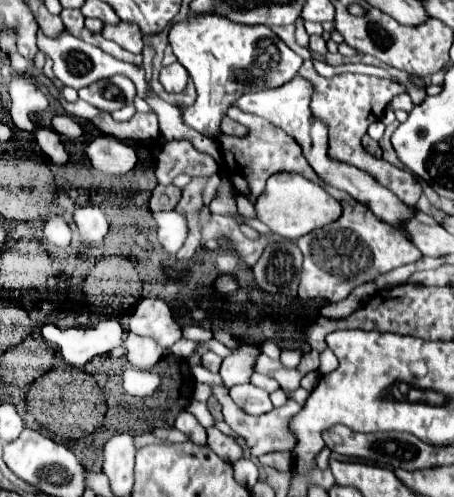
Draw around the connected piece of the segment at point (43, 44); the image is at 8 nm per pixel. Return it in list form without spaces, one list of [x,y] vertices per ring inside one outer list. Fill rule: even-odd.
[[[38,31],[38,49],[42,53],[48,55],[52,61],[54,61],[54,75],[68,87],[72,89],[82,89],[82,87],[88,87],[90,83],[98,81],[98,79],[106,79],[110,75],[116,75],[116,73],[124,73],[128,75],[134,85],[138,87],[138,93],[144,97],[146,93],[146,79],[144,79],[144,67],[140,65],[130,65],[130,63],[124,63],[124,61],[118,61],[114,59],[112,55],[104,53],[102,49],[90,45],[90,43],[84,43],[80,41],[78,37],[70,35],[70,33],[62,33],[58,39],[50,39],[46,37],[42,31]]]

